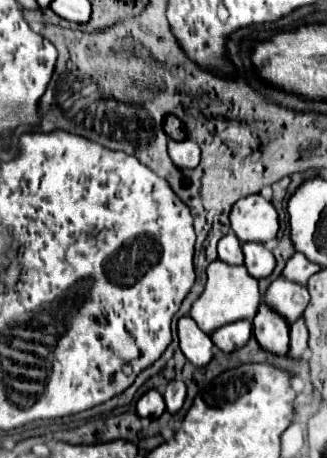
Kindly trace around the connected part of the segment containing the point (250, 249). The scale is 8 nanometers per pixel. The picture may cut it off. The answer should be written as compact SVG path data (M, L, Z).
M243 243L243 253L245 253L245 267L249 275L255 279L269 277L275 269L275 257L271 251L265 249L263 243Z

